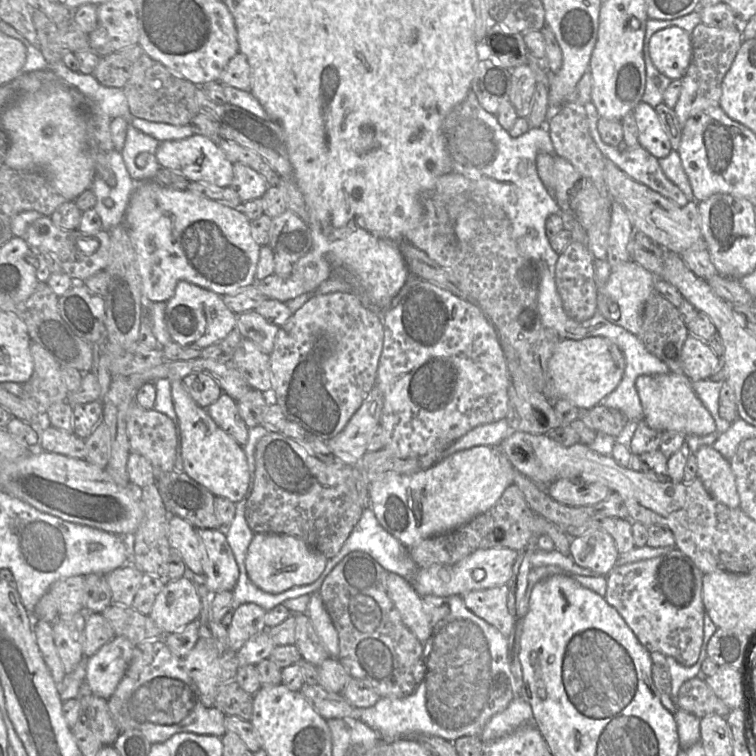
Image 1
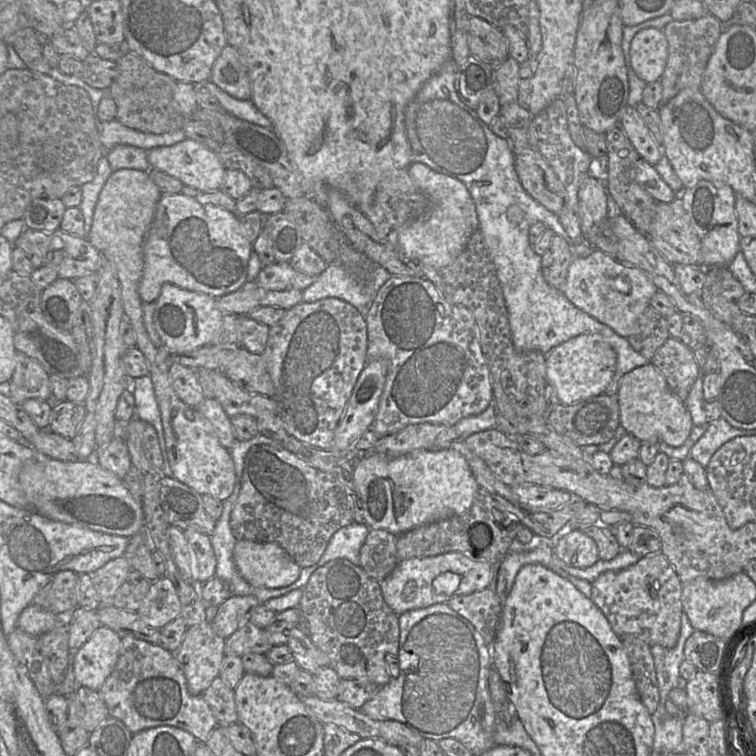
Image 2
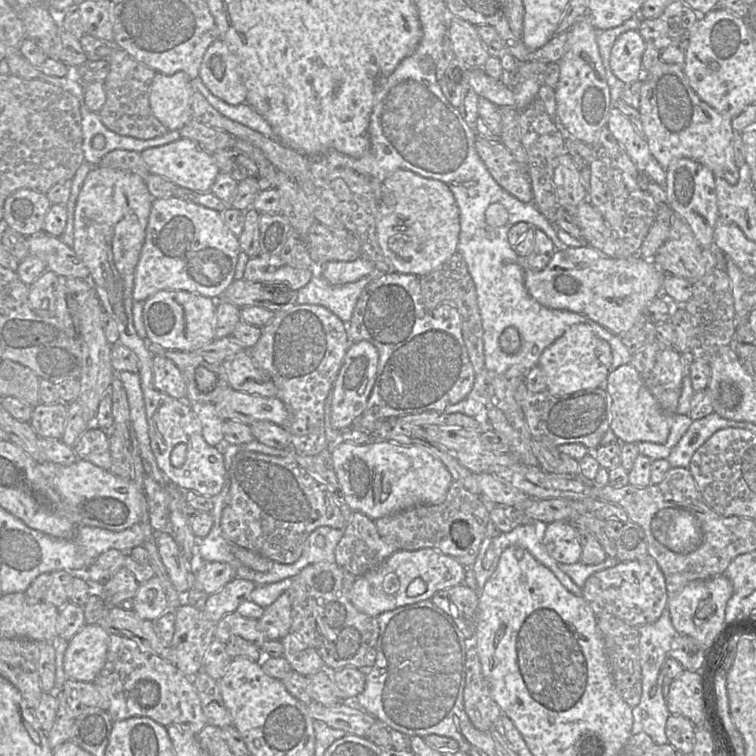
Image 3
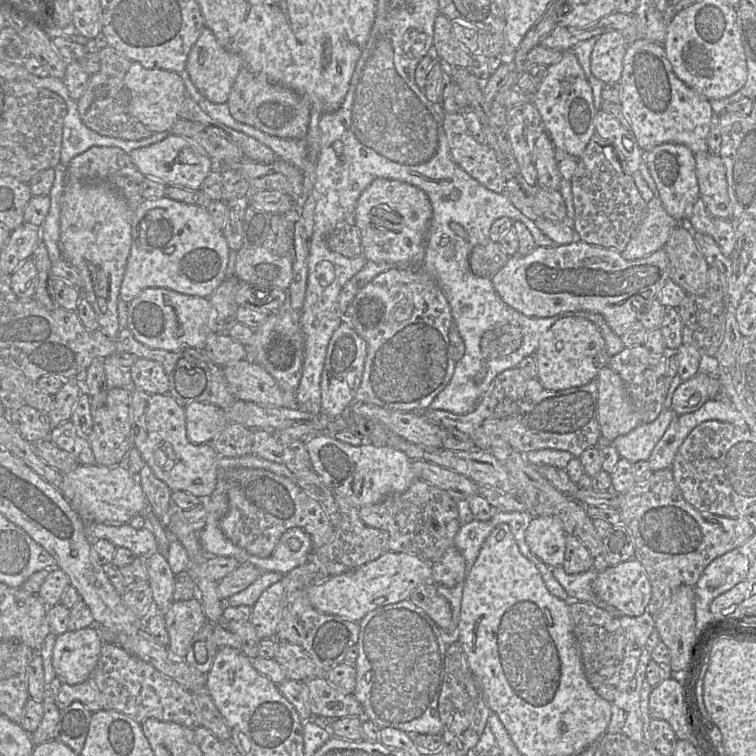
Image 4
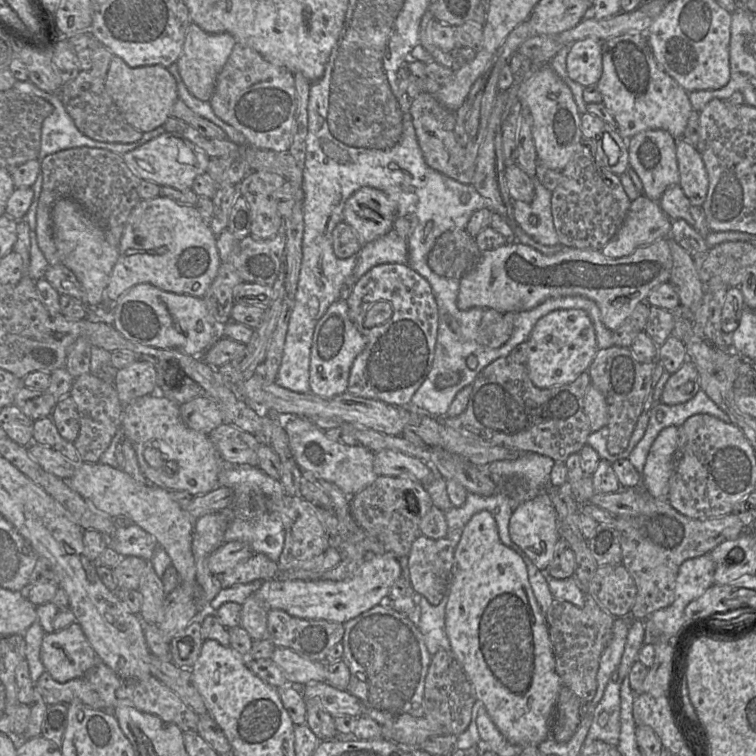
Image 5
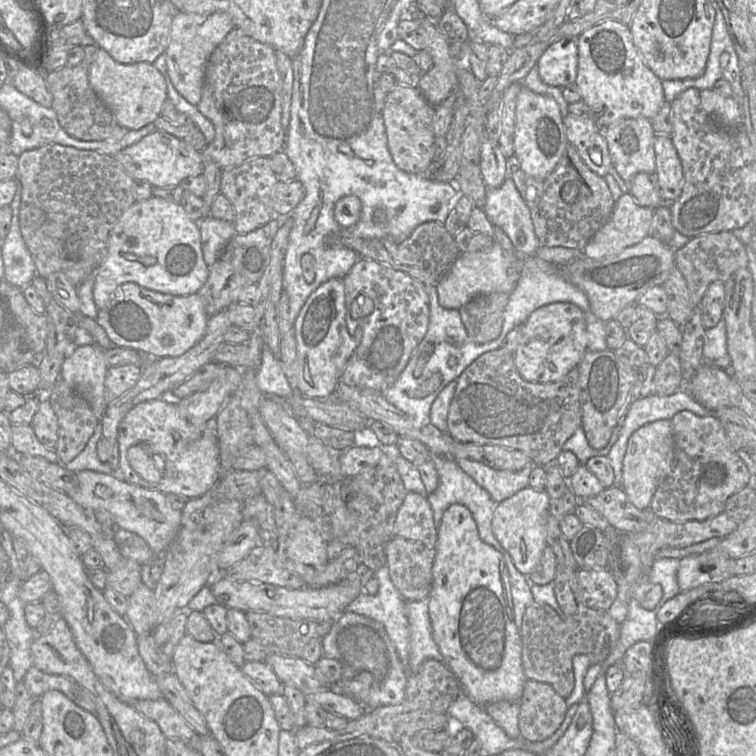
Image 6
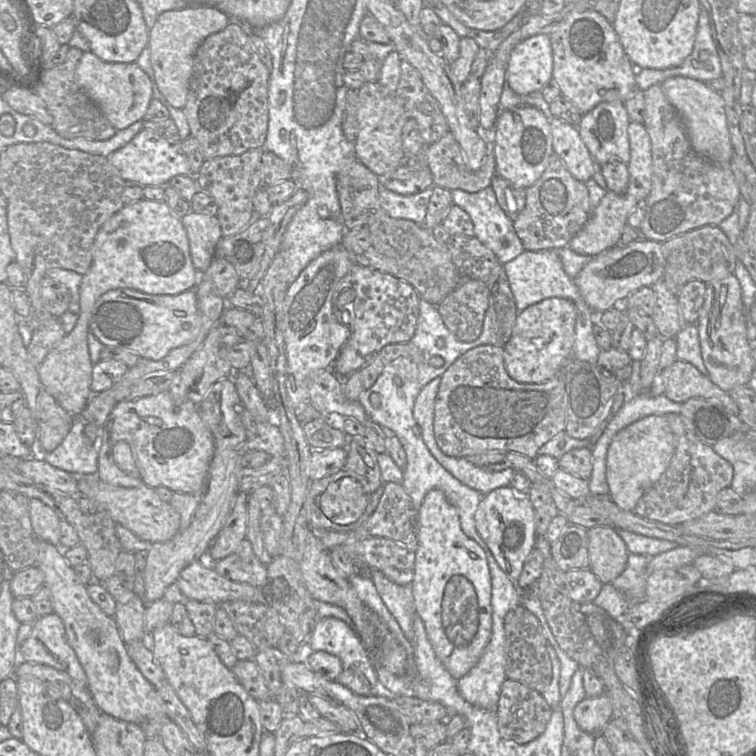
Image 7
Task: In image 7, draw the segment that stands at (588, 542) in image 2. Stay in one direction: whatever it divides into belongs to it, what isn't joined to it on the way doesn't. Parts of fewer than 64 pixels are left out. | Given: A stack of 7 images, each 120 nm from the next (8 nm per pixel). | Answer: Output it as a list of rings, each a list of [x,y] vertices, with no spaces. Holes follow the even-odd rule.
[[[503,487],[484,495],[475,513],[475,525],[502,571],[509,579],[517,580],[537,539],[535,511],[529,492],[525,494],[511,487]]]

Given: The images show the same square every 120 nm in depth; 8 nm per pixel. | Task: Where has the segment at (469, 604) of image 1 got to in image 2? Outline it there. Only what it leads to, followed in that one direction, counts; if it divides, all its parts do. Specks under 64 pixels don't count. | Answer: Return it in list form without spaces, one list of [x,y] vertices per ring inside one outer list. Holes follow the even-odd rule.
[[[492,587],[470,594],[458,595],[447,603],[458,614],[466,618],[491,644],[499,630],[503,599]]]

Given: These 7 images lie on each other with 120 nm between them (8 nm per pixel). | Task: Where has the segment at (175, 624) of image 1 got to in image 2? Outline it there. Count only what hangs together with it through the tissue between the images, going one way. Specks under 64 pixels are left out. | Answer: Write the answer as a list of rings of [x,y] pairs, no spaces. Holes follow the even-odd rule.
[[[164,576],[153,581],[137,613],[158,629],[180,617],[181,603],[172,581]]]

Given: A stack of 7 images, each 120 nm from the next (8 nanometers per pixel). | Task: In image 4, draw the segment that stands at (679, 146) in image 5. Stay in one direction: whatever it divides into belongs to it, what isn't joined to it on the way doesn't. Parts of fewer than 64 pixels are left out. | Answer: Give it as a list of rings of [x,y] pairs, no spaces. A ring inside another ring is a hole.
[[[700,152],[695,154],[695,163],[700,199],[712,215],[732,219],[724,162],[718,155]]]

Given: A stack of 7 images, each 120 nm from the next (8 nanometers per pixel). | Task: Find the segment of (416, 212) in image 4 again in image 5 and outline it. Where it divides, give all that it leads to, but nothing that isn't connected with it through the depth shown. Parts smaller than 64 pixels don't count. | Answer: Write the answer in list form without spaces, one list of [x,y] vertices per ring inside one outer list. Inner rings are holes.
[[[362,187],[346,201],[343,221],[357,234],[363,246],[386,235],[397,215],[397,204],[385,192]]]

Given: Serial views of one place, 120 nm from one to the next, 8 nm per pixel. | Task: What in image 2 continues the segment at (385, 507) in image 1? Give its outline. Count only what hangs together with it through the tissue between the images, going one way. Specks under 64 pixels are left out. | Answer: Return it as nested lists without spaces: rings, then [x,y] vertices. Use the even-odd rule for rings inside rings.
[[[453,448],[436,451],[419,450],[393,459],[376,455],[362,457],[354,462],[353,486],[360,502],[363,522],[370,529],[381,529],[395,535],[465,513],[471,508],[479,491],[464,456]]]

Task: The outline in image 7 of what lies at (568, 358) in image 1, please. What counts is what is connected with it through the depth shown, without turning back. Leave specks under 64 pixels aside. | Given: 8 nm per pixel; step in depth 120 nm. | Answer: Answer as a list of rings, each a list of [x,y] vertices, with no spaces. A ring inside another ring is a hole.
[[[546,298],[519,311],[512,335],[503,346],[509,376],[517,382],[529,384],[542,383],[555,376],[572,356],[575,328],[576,308],[565,298]]]

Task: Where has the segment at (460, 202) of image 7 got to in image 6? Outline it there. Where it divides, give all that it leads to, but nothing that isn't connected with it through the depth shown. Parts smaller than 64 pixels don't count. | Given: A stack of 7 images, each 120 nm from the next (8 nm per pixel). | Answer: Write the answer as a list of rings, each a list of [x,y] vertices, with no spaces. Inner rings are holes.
[[[510,180],[498,188],[489,188],[481,209],[494,229],[501,229],[512,239],[518,259],[525,259],[540,248],[532,223],[532,209]]]

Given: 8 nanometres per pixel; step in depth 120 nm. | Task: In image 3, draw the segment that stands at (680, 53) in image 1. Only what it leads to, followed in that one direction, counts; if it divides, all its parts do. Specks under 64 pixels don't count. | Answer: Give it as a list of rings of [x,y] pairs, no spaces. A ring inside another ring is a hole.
[[[628,30],[615,40],[607,68],[625,84],[638,81],[644,73],[644,51],[645,43],[638,30]]]

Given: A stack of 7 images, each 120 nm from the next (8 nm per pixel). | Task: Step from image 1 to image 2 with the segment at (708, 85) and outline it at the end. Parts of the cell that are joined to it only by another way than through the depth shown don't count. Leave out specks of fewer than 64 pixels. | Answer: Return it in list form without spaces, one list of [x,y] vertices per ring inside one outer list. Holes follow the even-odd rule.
[[[706,14],[691,20],[673,20],[662,31],[668,42],[668,58],[664,72],[659,79],[663,90],[663,103],[683,89],[692,88],[700,90],[702,76],[714,47],[725,28],[725,24],[718,18]]]

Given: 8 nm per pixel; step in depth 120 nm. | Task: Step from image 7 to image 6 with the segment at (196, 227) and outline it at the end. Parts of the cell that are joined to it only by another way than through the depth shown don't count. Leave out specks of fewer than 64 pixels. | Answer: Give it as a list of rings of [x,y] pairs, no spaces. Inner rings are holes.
[[[205,217],[198,223],[203,258],[208,267],[219,261],[227,243],[237,234],[232,223],[213,217]]]

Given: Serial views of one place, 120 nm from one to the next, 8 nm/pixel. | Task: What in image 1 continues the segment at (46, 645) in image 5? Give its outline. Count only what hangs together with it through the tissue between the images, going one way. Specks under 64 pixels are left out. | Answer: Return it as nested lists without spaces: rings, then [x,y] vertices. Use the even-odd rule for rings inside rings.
[[[116,635],[87,658],[85,682],[94,695],[111,698],[130,664],[134,647],[129,639]]]

